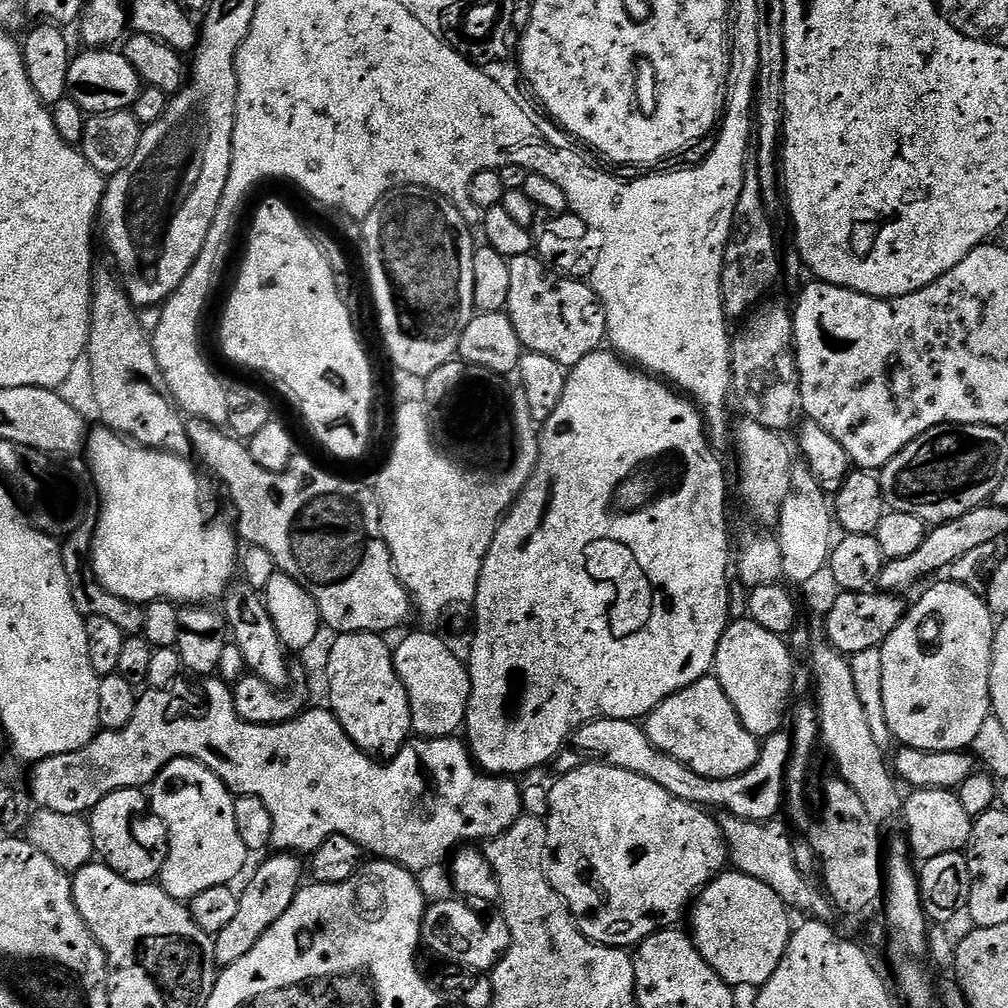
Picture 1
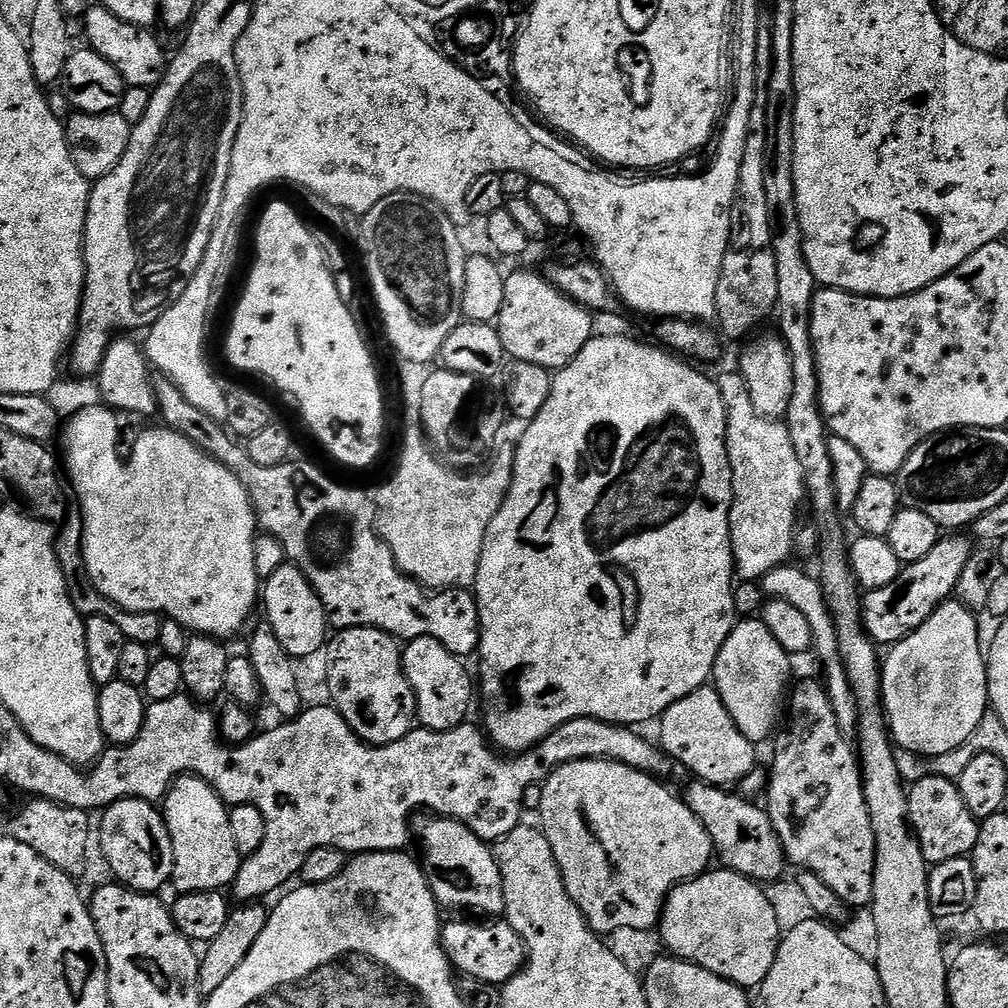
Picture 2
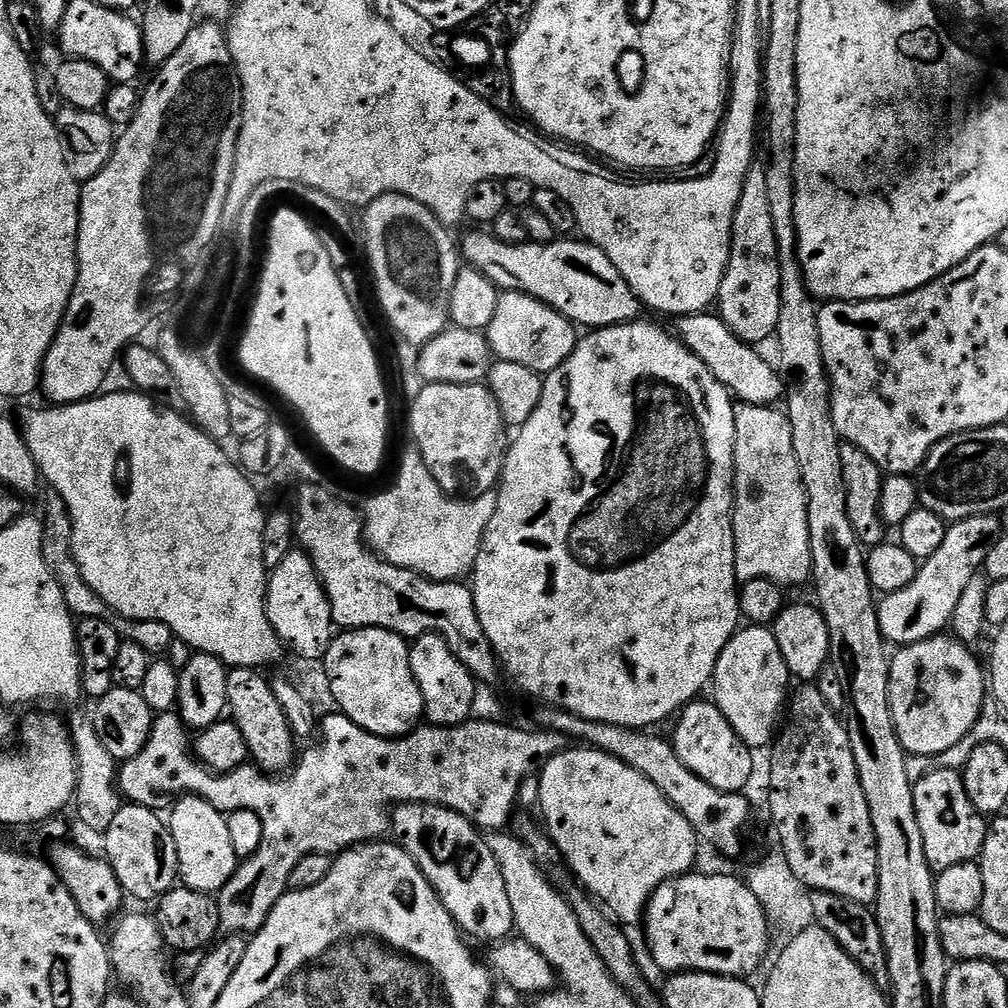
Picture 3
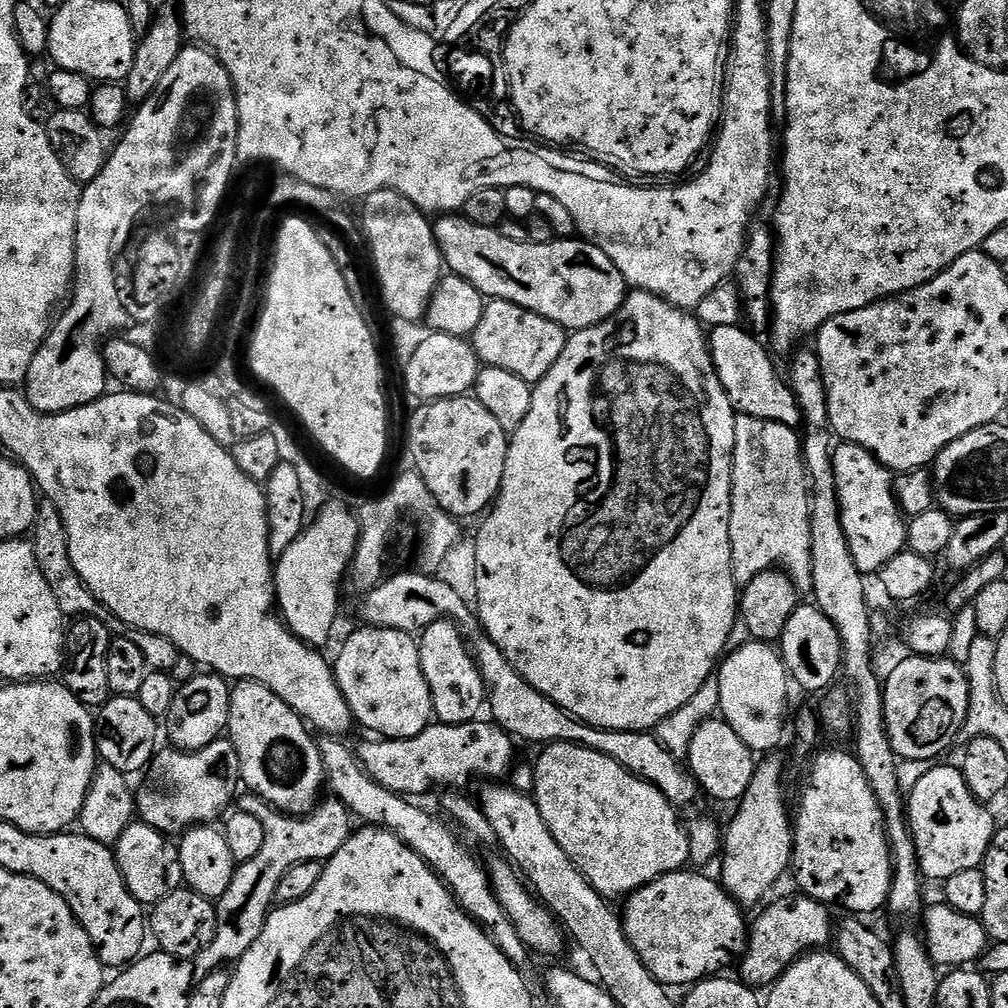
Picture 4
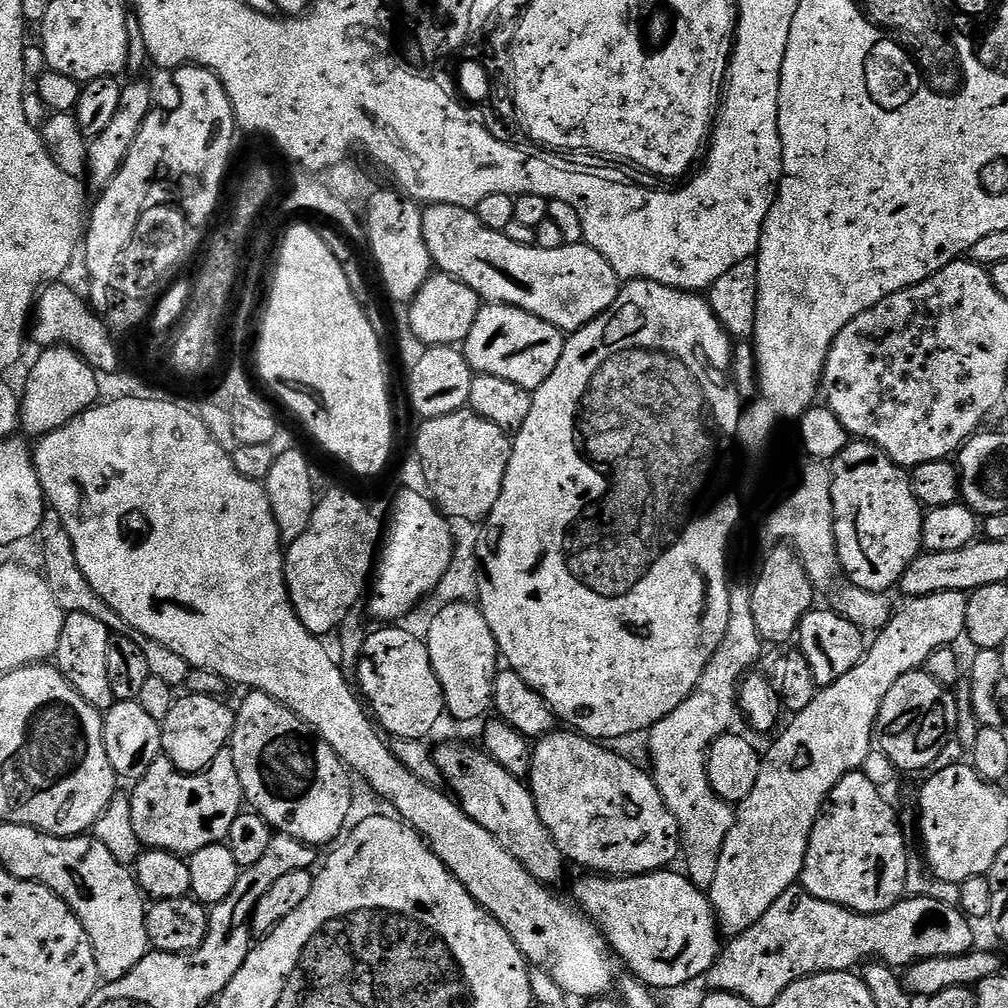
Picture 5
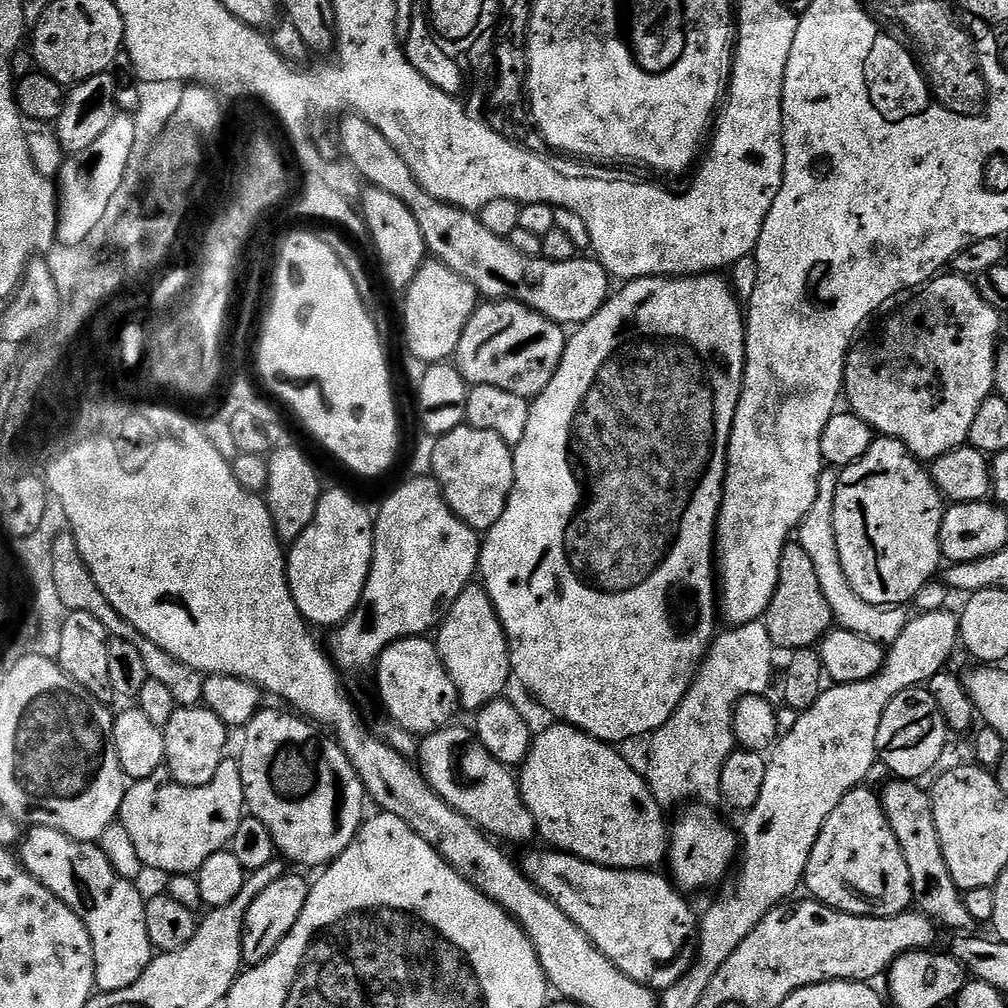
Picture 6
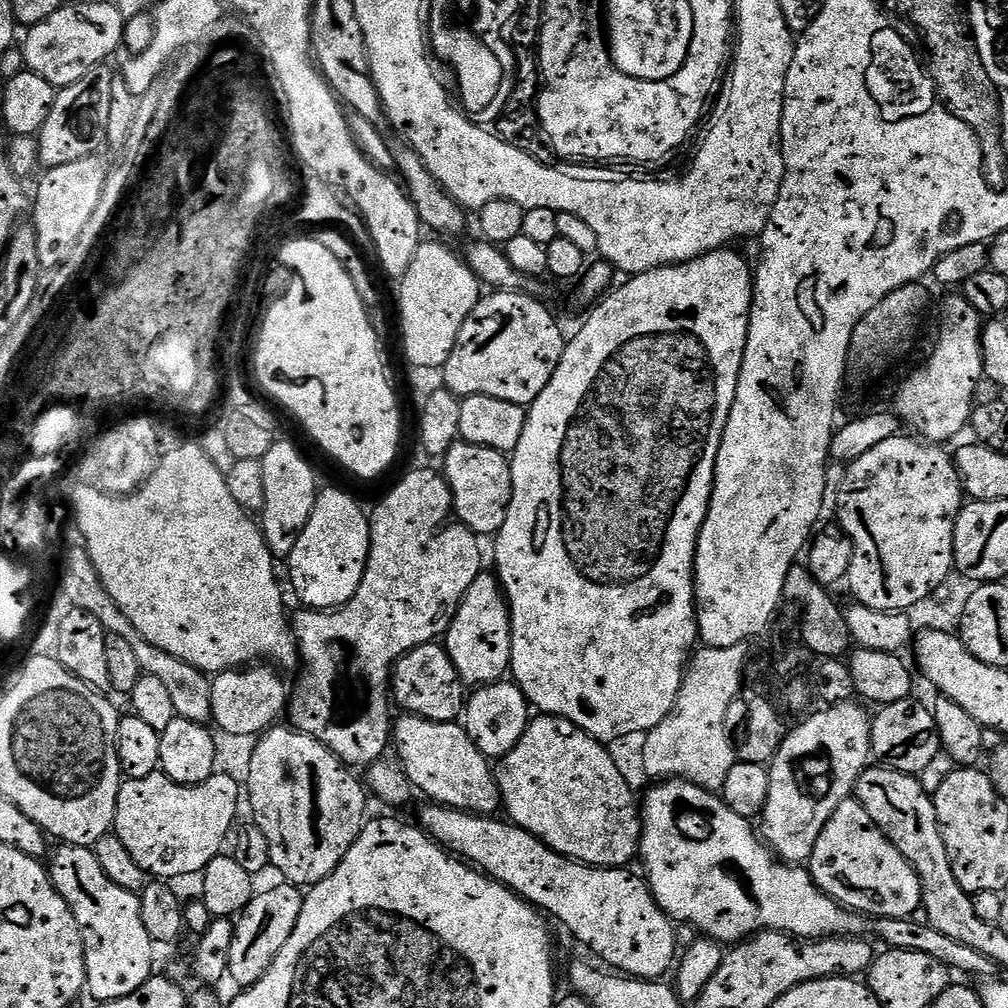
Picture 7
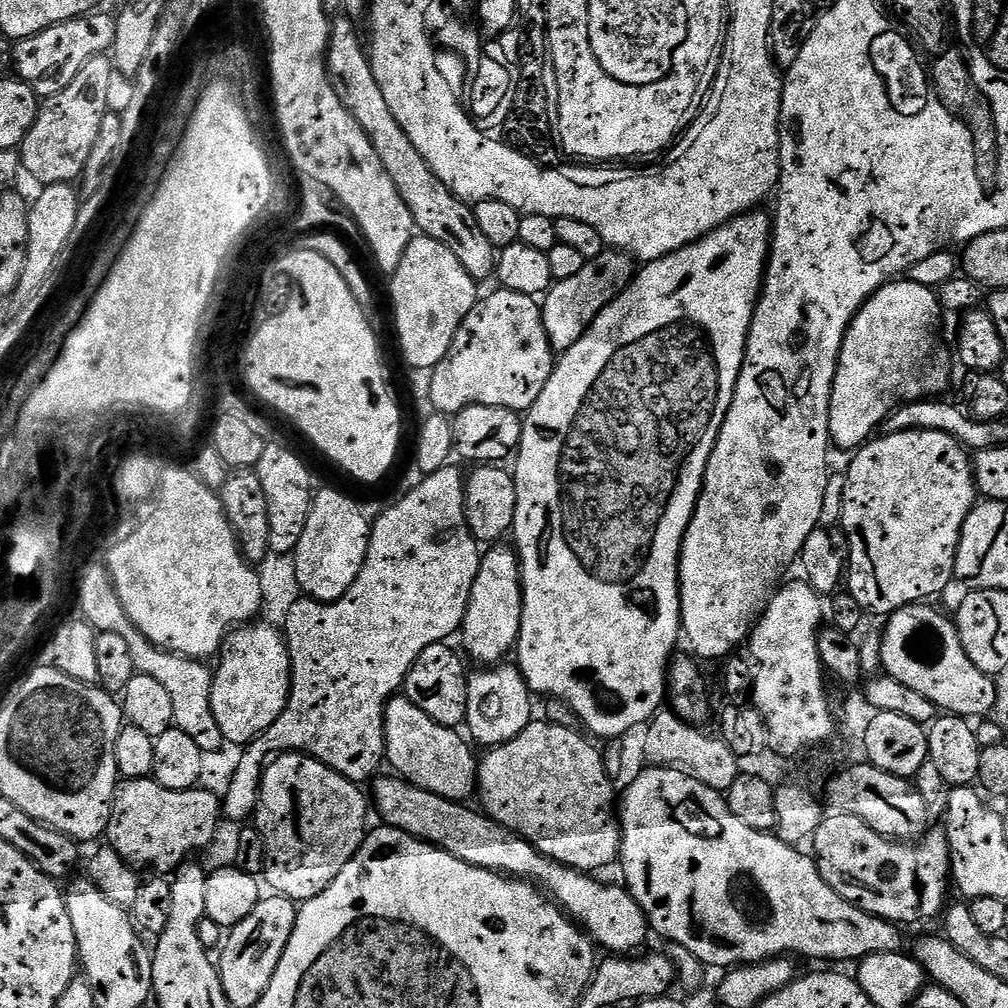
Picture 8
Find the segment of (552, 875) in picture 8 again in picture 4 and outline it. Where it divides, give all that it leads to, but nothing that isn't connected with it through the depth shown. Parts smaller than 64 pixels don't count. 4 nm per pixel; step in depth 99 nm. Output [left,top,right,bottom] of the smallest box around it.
[622,870,750,986]

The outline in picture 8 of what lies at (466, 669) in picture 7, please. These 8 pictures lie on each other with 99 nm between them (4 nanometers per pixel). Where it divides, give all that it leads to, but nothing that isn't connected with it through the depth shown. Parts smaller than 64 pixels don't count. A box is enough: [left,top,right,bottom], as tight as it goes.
[462,546,522,665]

